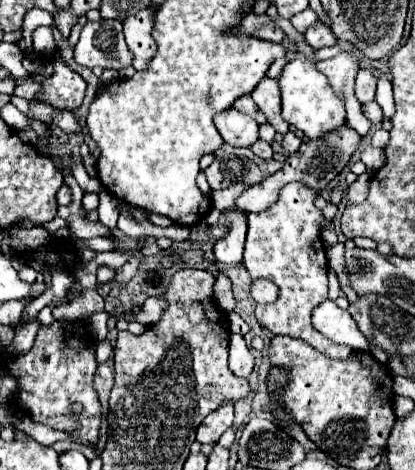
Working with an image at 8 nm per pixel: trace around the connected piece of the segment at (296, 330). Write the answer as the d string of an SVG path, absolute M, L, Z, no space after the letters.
M290 182L280 190L280 198L268 210L258 214L248 214L248 236L244 250L244 266L250 272L252 280L266 278L280 288L278 300L270 304L256 304L256 320L262 328L276 336L300 338L314 346L316 350L332 358L348 358L352 348L340 346L320 332L314 330L310 318L312 310L322 304L328 296L328 260L326 248L322 244L322 224L326 222L322 210L314 206L318 192L312 192L308 184Z

